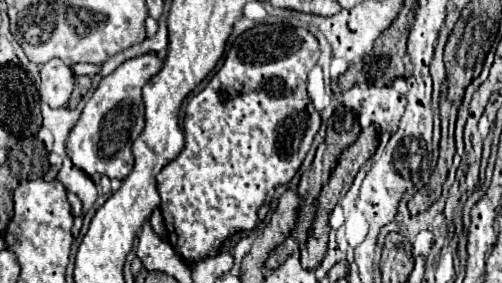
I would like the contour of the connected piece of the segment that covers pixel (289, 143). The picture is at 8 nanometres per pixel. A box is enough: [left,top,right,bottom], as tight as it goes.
[156,24,320,266]

